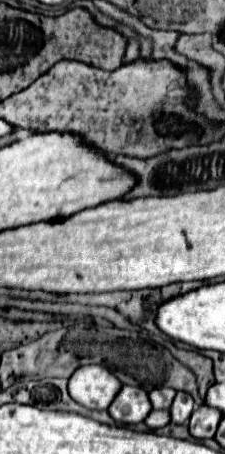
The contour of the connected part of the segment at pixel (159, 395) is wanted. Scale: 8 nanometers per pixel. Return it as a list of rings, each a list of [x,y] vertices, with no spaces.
[[[157,387],[149,393],[149,399],[153,403],[153,409],[169,409],[173,399],[175,399],[175,389],[171,387]]]

